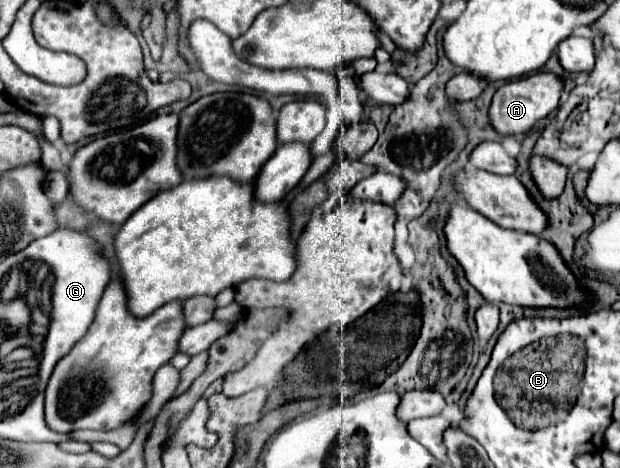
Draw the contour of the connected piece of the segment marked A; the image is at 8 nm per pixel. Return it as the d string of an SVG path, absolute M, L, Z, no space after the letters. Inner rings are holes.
M535 72L535 74L531 74L531 78L521 78L521 80L513 80L513 82L503 84L495 92L493 102L491 102L491 110L489 110L489 118L491 118L493 128L501 134L529 132L535 122L539 122L541 118L545 118L549 112L553 112L559 106L561 88L563 88L563 84L559 80L561 78L555 74Z

